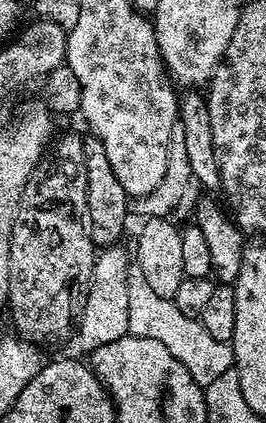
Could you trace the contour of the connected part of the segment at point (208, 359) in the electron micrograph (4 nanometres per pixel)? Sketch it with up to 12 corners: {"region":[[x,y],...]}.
{"region":[[128,273],[128,332],[152,337],[199,385],[234,366],[233,346]]}

